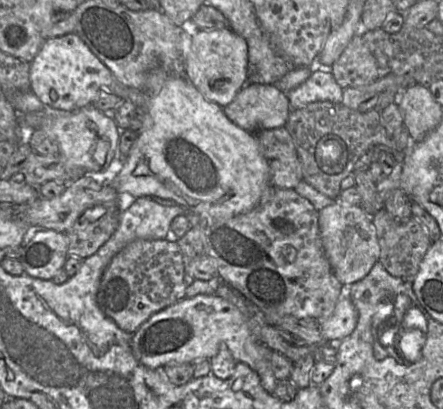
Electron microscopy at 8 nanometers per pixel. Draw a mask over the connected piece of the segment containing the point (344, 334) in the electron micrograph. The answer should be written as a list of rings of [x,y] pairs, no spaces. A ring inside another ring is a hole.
[[[348,288],[347,293],[338,299],[332,315],[317,321],[324,339],[332,347],[338,348],[338,344],[351,335],[357,324],[357,311],[348,296]]]

